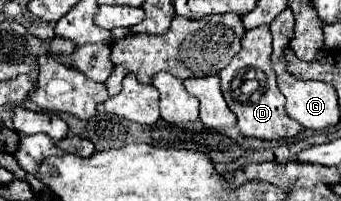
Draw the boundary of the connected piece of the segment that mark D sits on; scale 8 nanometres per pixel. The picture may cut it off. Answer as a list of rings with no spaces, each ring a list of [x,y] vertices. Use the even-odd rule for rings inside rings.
[[[266,27],[250,29],[242,37],[240,53],[230,61],[230,65],[226,69],[222,69],[218,73],[224,99],[236,115],[242,135],[266,139],[266,141],[294,137],[302,129],[302,125],[298,121],[290,119],[284,111],[284,95],[278,89],[276,73],[270,65],[270,53],[272,53],[270,31]]]

